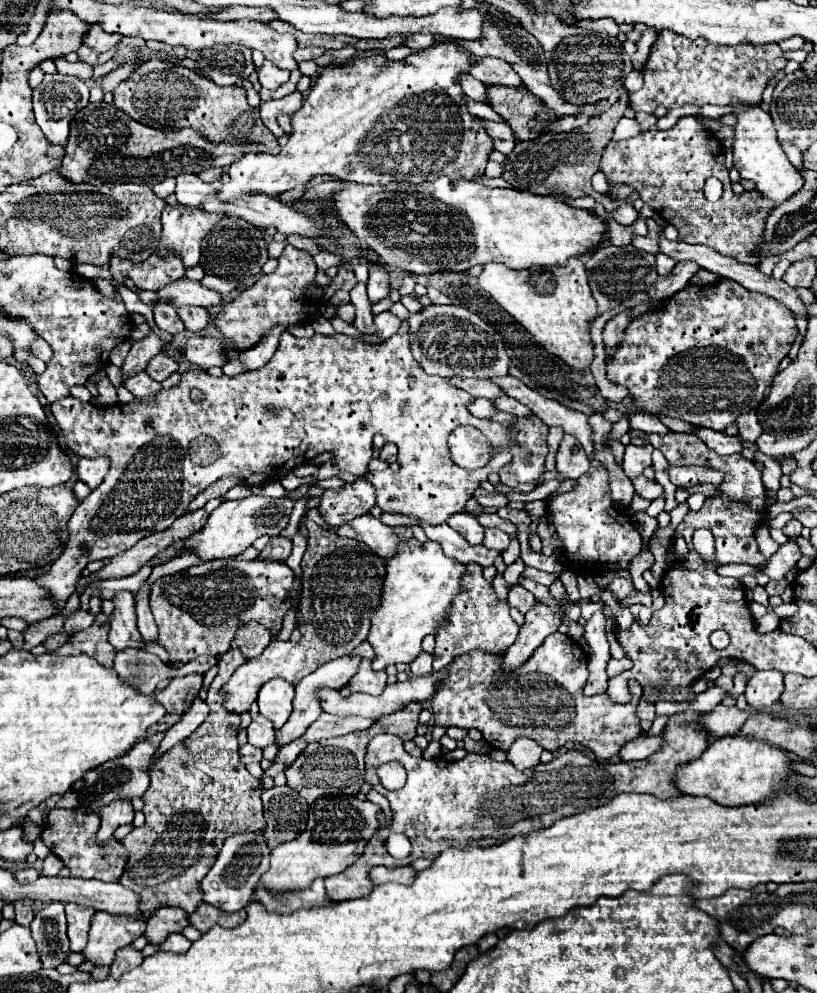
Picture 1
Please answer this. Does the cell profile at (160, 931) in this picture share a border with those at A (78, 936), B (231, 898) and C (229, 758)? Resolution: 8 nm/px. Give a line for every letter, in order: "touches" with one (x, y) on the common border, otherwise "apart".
A: apart
B: apart
C: touches (170, 905)

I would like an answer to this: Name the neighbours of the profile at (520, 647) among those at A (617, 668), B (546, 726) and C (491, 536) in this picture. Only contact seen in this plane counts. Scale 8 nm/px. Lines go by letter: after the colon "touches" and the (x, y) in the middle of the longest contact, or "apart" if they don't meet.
A: apart
B: touches (526, 659)
C: apart

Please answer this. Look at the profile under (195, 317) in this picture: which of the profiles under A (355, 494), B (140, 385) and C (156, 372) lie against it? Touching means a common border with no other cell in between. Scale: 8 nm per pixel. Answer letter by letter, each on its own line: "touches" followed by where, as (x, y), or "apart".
A: apart
B: apart
C: apart

